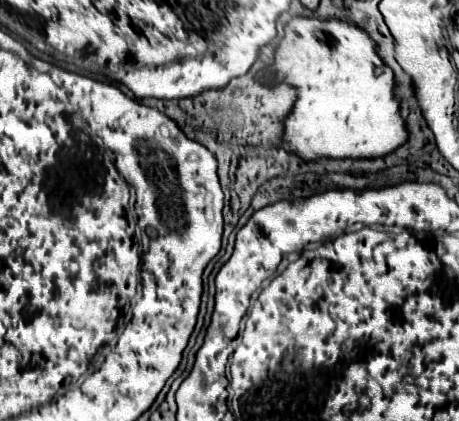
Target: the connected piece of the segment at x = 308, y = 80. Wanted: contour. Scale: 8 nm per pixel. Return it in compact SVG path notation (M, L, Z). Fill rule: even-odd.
M296 17L286 26L286 36L276 50L276 76L284 76L288 84L298 88L298 100L292 114L286 118L284 148L298 154L302 160L318 158L376 158L392 152L406 142L404 120L398 114L394 98L394 74L380 56L368 34L342 20L318 20Z

